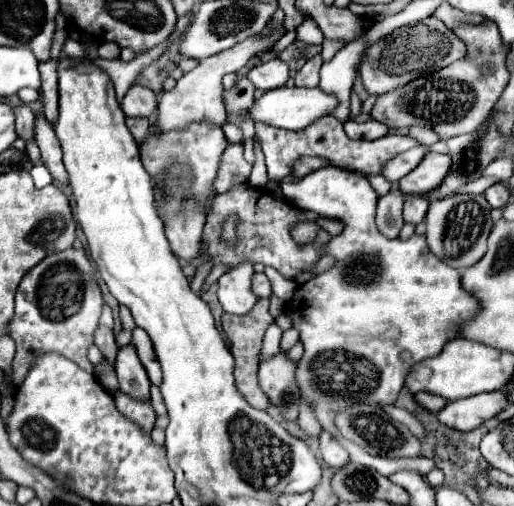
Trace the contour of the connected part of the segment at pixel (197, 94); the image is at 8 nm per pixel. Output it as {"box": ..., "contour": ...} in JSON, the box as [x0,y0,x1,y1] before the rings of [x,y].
{"box":[155,29,285,131],"contour":[[[273,29],[267,37],[249,37],[241,43],[237,43],[235,47],[223,51],[223,53],[217,53],[213,57],[207,57],[207,59],[201,59],[199,65],[185,73],[179,81],[177,81],[177,87],[169,93],[163,93],[161,99],[159,99],[159,107],[157,107],[157,115],[155,115],[155,125],[159,127],[159,131],[169,131],[169,129],[181,129],[185,127],[187,123],[191,121],[203,121],[203,119],[209,119],[211,123],[215,125],[223,125],[227,121],[227,115],[225,115],[225,107],[223,107],[223,87],[221,87],[221,77],[225,73],[233,73],[233,71],[239,71],[257,51],[263,51],[265,47],[271,47],[275,45],[285,33],[281,29]]]}

